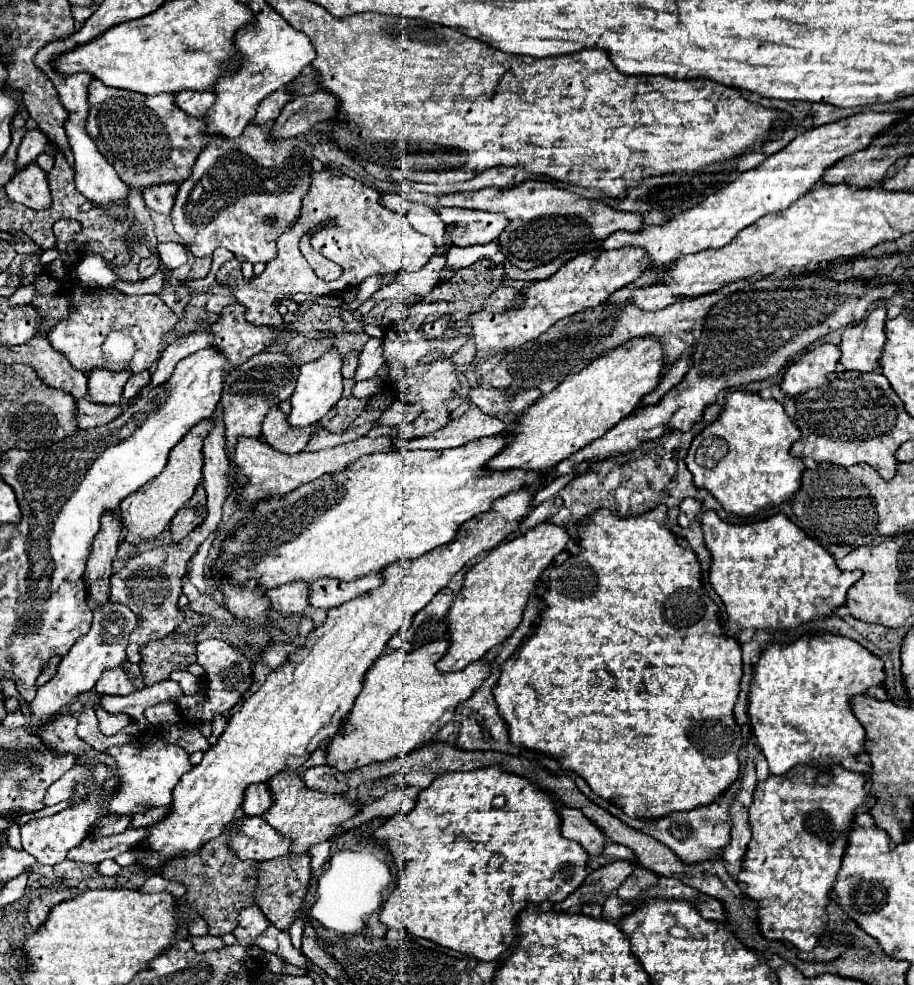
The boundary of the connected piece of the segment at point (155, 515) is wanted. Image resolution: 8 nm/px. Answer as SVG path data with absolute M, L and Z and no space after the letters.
M213 419L199 421L199 425L195 425L195 429L191 429L191 433L187 433L187 437L183 437L183 441L175 445L175 449L171 449L171 457L163 473L147 481L147 485L139 489L139 493L133 493L131 497L125 497L121 501L119 513L127 529L127 535L125 535L127 541L141 543L145 539L157 537L169 525L171 517L189 501L195 487L203 481L203 475L201 475L203 473L203 441L211 429L213 429Z

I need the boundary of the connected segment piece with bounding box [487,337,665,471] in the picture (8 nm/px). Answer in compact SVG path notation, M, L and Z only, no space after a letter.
M637 337L619 349L607 351L593 359L579 373L569 375L551 393L541 395L523 415L519 415L513 431L517 433L507 449L493 457L489 469L531 469L547 471L591 441L605 435L623 417L631 415L643 395L657 389L663 373L663 347L655 337Z

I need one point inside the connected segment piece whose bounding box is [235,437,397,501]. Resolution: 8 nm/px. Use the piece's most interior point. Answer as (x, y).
(271, 474)

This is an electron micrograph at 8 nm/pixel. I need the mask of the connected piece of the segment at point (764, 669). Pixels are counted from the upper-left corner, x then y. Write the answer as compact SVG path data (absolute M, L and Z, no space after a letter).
M805 635L791 645L767 645L755 665L755 675L749 687L749 719L757 745L761 747L771 775L783 775L795 765L811 765L821 769L817 783L829 783L833 777L829 769L841 765L847 757L857 757L865 747L865 729L853 715L851 699L865 695L867 689L883 685L885 681L883 659L867 651L861 643L839 635Z

